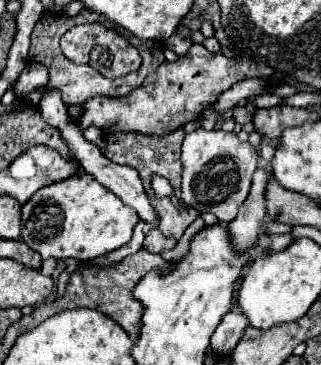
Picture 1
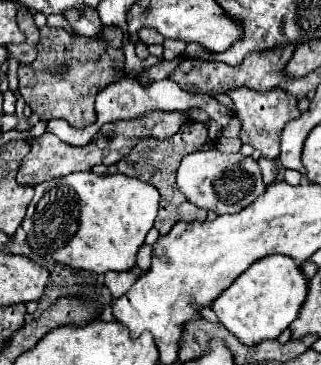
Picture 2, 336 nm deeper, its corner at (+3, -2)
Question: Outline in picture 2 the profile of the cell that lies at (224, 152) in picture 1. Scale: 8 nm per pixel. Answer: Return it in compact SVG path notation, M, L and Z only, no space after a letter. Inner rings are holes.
M216 148L186 154L180 162L176 184L192 204L204 210L214 210L216 214L236 214L264 192L262 172L256 160L242 156L240 152L224 154Z

